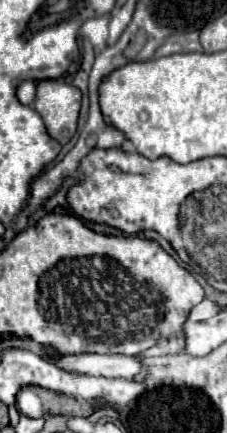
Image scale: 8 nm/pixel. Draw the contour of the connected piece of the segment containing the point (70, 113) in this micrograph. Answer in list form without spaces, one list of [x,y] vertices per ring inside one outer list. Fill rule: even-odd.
[[[63,80],[37,82],[35,110],[41,114],[47,132],[61,144],[67,144],[75,134],[79,108],[81,108],[79,88],[65,84]]]

